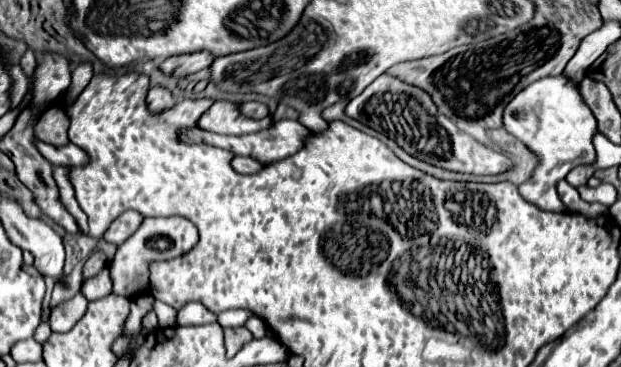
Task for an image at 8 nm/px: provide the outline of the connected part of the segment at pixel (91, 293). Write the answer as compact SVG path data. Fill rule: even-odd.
M105 265L105 269L101 273L97 273L95 277L91 277L89 281L83 283L81 291L87 295L89 301L93 299L103 299L111 293L111 281L109 281L109 267Z

